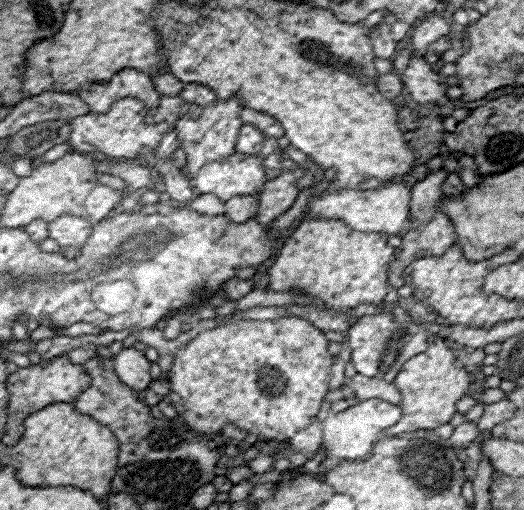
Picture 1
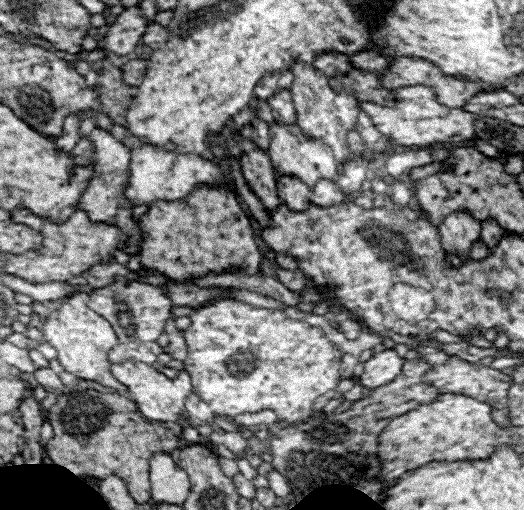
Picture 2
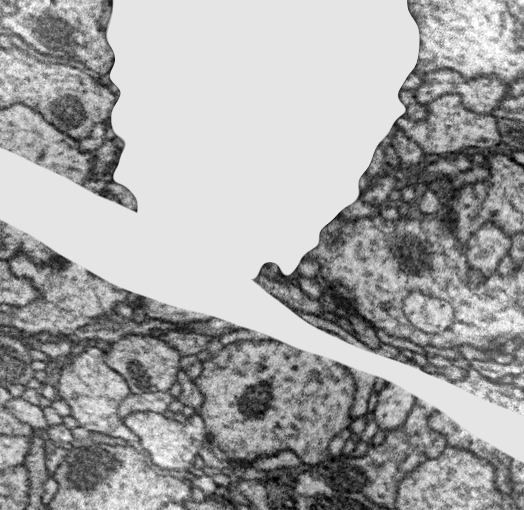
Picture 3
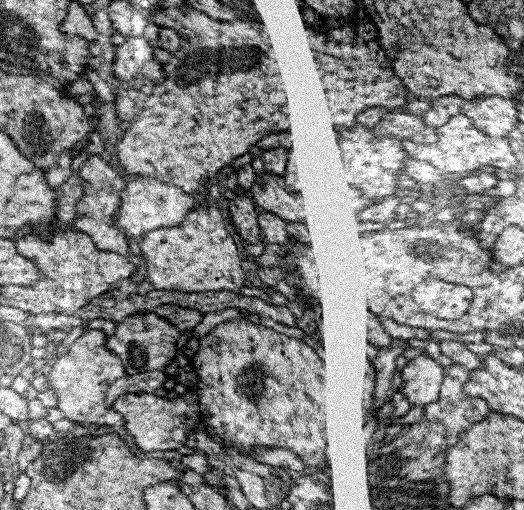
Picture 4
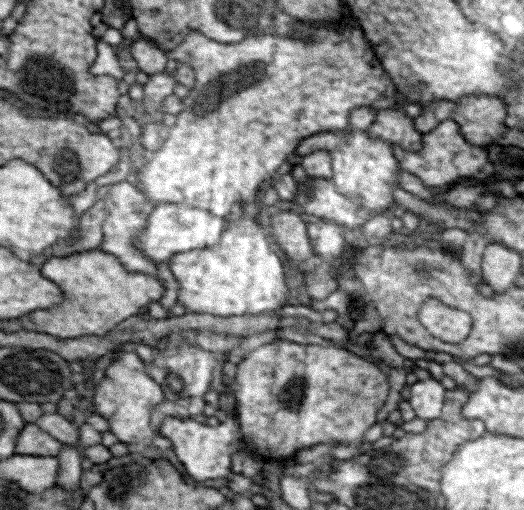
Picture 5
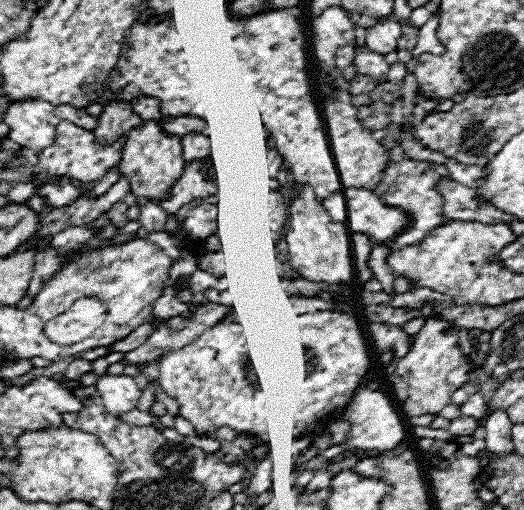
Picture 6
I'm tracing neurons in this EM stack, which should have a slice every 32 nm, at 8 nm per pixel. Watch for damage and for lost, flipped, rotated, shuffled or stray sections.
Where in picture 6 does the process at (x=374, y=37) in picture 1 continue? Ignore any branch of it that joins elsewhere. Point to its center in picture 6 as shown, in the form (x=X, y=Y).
(x=346, y=53)

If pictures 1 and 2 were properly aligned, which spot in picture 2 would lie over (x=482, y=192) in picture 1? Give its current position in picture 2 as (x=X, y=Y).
(x=57, y=155)

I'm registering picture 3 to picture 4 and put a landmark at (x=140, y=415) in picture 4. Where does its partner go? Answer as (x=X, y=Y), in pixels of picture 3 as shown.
(x=151, y=433)

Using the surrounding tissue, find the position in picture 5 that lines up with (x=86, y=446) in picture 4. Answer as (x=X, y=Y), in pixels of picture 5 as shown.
(x=144, y=469)

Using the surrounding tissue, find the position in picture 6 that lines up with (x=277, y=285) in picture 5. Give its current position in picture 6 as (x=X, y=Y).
(x=298, y=260)

